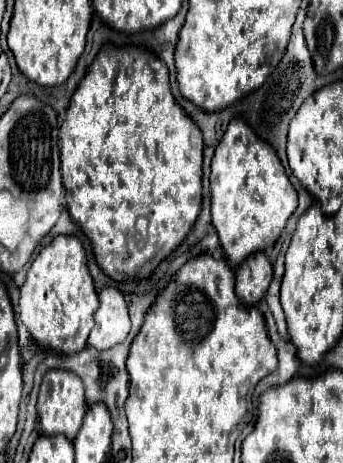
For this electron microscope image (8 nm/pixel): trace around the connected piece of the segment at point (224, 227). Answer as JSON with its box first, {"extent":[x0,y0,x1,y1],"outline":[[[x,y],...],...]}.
{"extent":[210,117,298,265],"outline":[[[240,117],[228,123],[226,133],[216,147],[212,157],[210,191],[212,225],[220,237],[226,257],[234,265],[240,265],[250,253],[264,251],[274,245],[286,221],[298,207],[298,193],[294,193],[274,147],[260,141],[250,125]]]}

